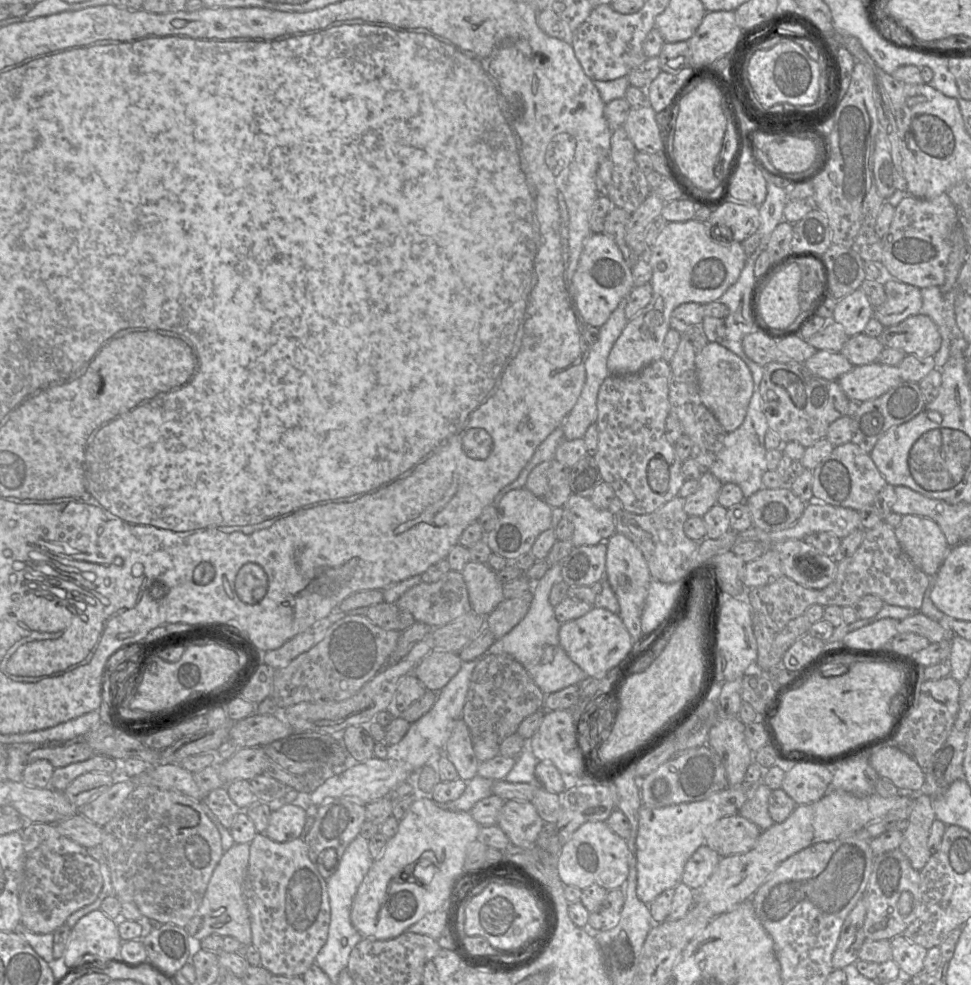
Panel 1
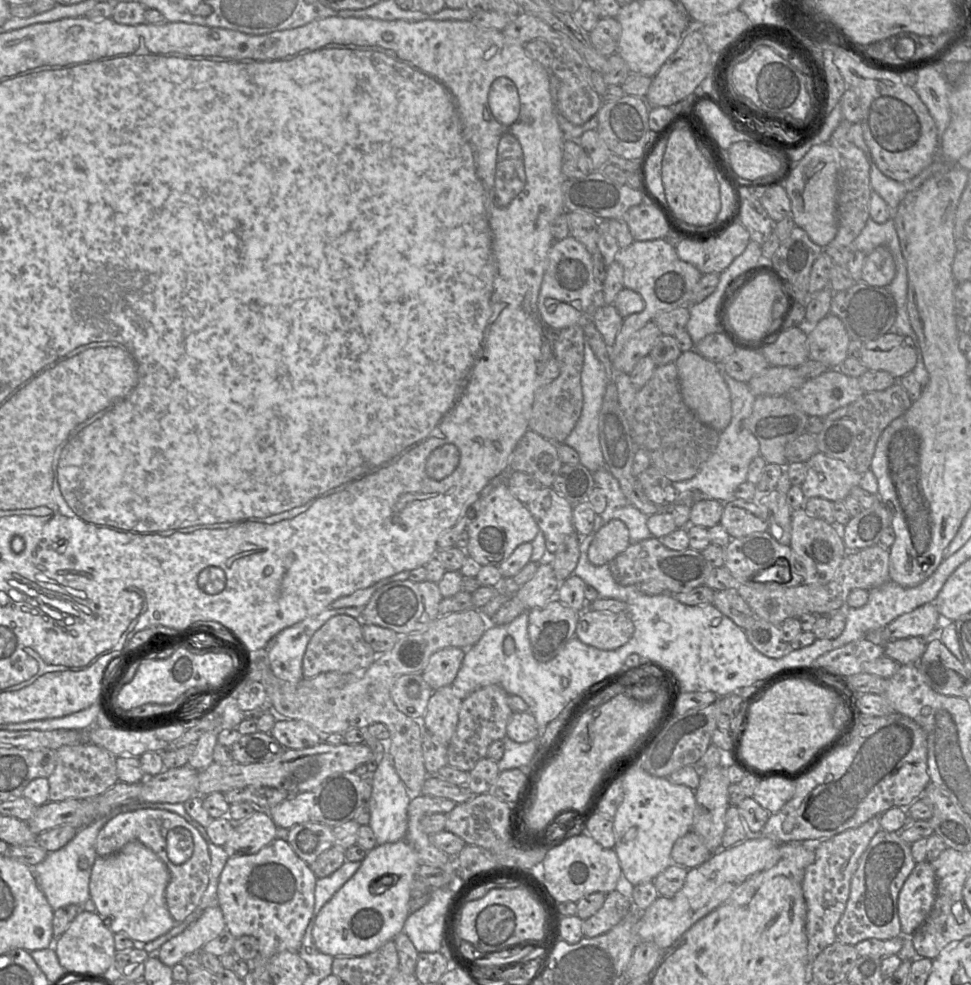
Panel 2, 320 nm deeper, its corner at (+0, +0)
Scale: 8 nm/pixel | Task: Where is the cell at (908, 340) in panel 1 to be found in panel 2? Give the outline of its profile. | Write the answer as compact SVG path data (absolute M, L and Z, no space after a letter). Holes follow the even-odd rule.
M888 332L876 340L864 343L860 360L868 370L887 371L898 382L914 370L917 353L910 337Z

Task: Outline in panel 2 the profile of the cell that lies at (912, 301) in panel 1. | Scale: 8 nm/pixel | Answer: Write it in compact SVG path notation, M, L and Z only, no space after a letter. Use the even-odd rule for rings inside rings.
M858 281L852 287L833 294L830 314L837 316L843 322L851 340L866 343L894 329L897 306L887 287L871 286L863 281Z

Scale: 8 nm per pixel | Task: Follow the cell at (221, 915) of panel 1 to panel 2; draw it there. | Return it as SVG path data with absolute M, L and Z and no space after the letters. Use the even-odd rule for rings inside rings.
M209 907L182 933L165 942L155 954L162 963L173 967L186 955L200 950L225 930L226 924L220 907Z

